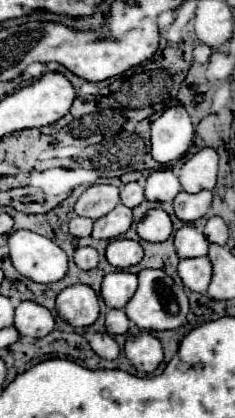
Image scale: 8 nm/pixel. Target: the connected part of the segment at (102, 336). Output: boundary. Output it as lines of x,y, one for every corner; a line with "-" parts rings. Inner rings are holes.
90,333
88,343
90,343
90,349
104,359
116,359
120,353
116,341
108,333

